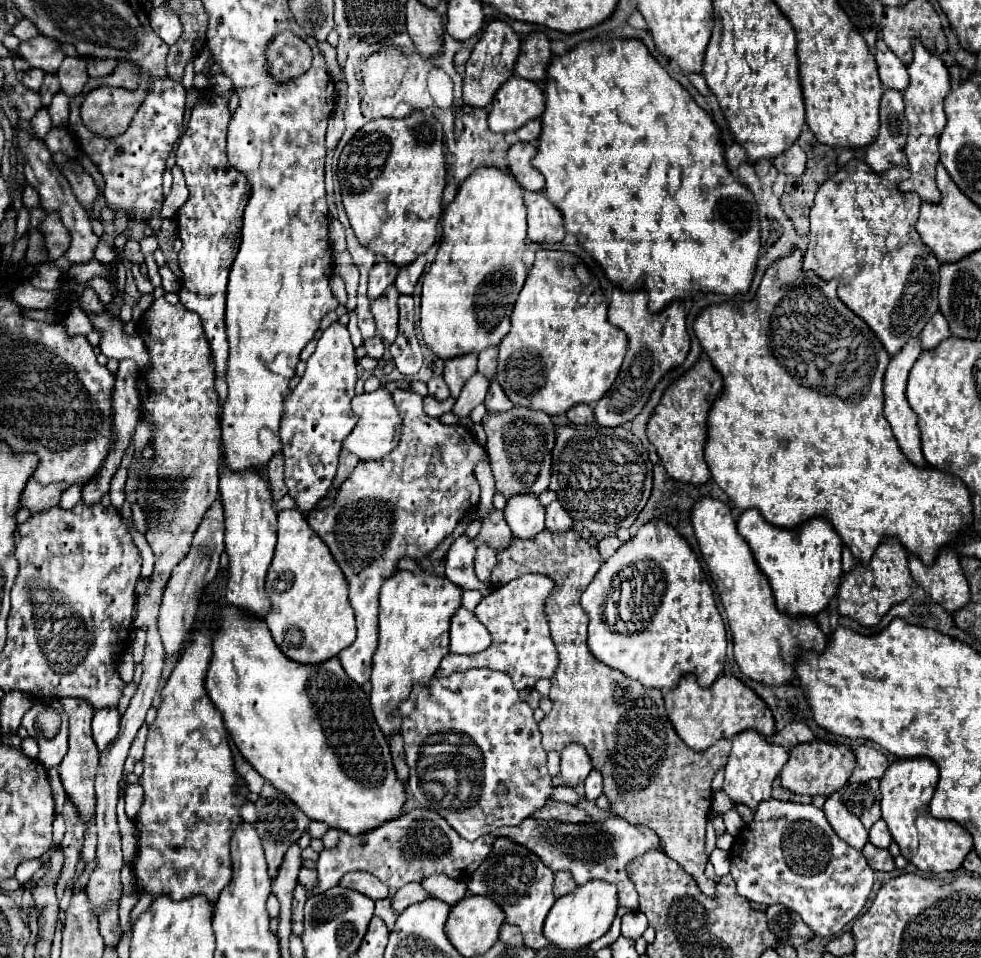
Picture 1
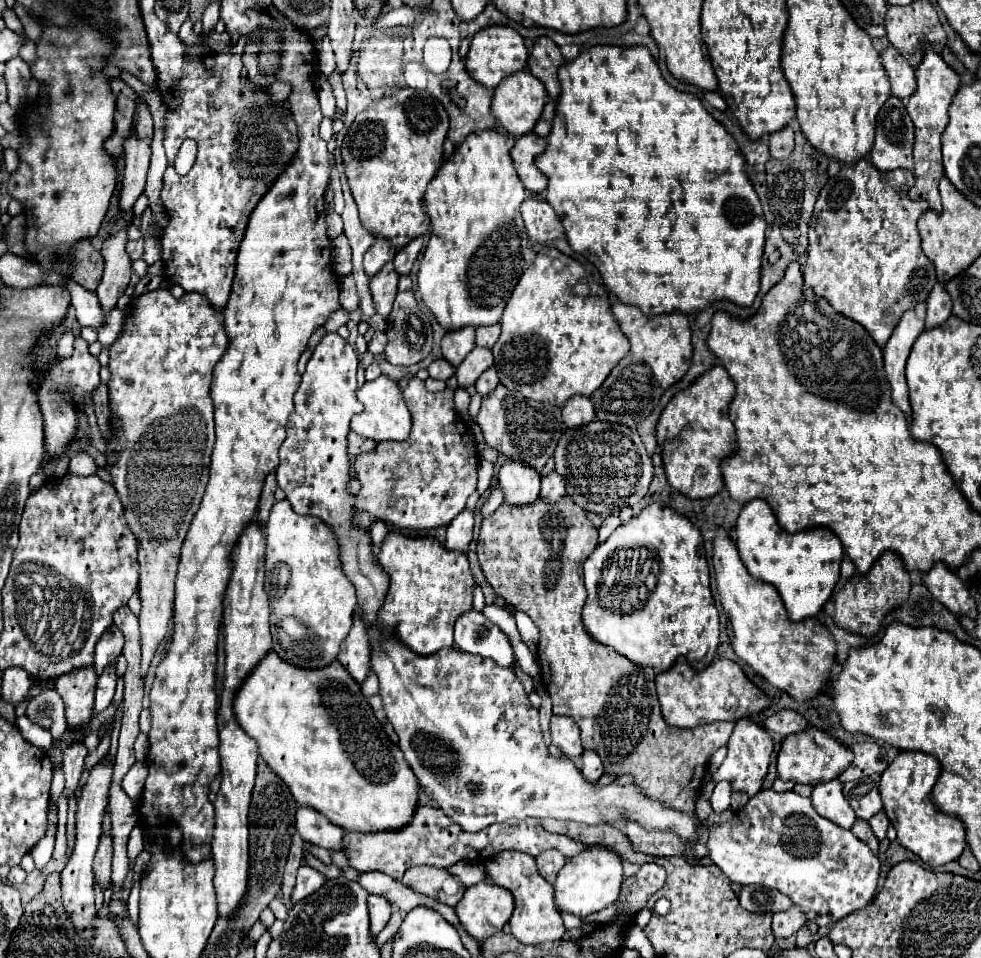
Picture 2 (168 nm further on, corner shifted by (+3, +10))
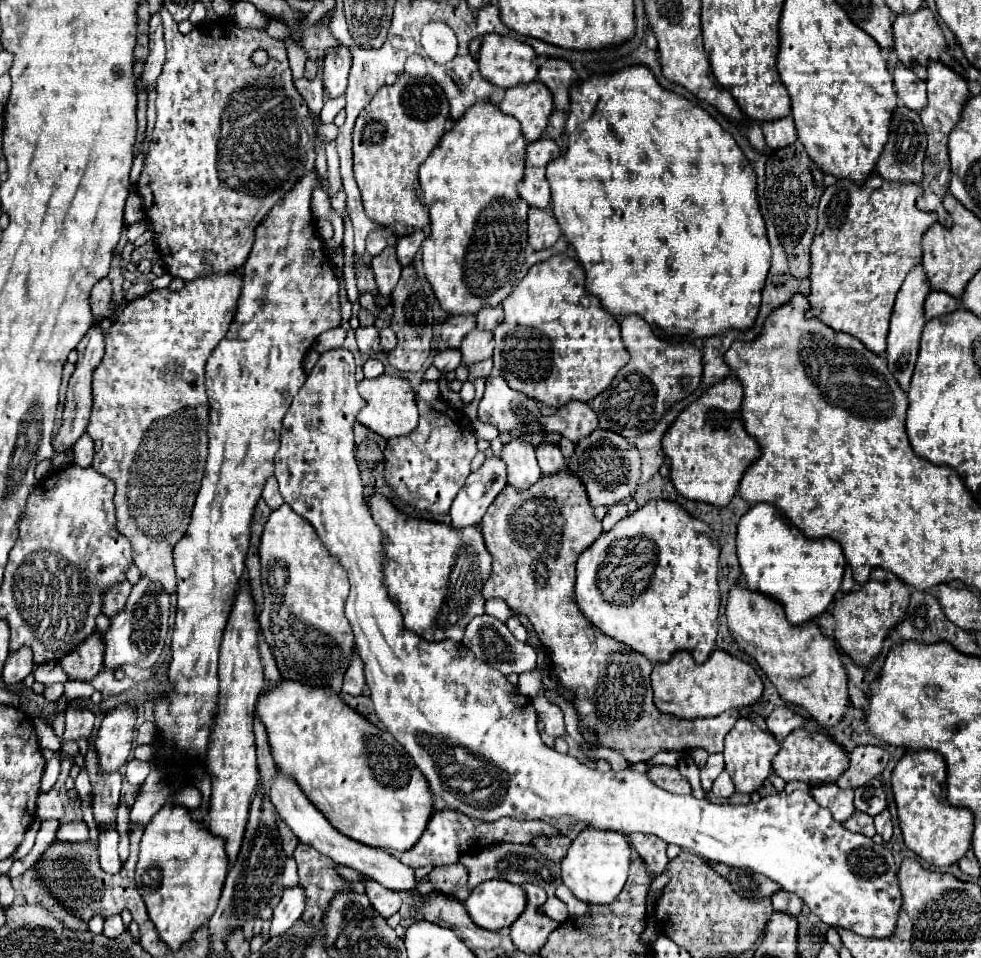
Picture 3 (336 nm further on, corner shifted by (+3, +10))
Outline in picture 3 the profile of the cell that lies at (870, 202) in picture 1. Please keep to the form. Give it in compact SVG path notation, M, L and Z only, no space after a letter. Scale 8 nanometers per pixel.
M870 174L868 180L864 184L856 184L848 178L840 178L836 180L836 184L828 186L820 198L820 206L818 206L818 228L816 228L816 236L812 242L812 270L810 270L810 312L812 316L820 318L822 322L826 322L830 328L834 328L836 332L848 332L852 336L856 336L860 342L864 342L864 346L876 354L882 354L886 350L886 334L888 334L888 324L890 324L890 314L892 314L892 306L898 294L898 288L902 286L902 280L908 276L910 268L914 268L914 264L922 264L922 234L930 228L930 224L934 224L938 220L938 216L934 212L924 212L916 206L916 198L922 194L922 186L918 184L890 184L888 180L882 180L878 174Z

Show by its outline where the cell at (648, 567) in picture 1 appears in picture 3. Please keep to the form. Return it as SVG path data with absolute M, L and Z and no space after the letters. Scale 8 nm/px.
M650 500L580 554L576 562L578 608L602 634L644 654L652 664L668 662L678 650L688 650L702 664L714 650L718 631L718 554L718 540L704 522L692 518L676 502Z

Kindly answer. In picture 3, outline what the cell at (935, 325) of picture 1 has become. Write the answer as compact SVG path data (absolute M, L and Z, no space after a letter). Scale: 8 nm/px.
M932 290L924 302L924 316L926 316L926 320L932 320L938 316L950 314L956 308L958 308L958 300L954 300L952 296L946 296L946 292Z

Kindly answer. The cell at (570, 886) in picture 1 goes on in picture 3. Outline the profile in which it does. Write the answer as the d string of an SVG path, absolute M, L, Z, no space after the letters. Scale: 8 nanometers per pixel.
M562 834L560 838L538 838L534 840L534 848L538 848L538 852L546 858L552 860L556 864L560 864L560 860L566 856L568 848L570 848L570 838L566 834Z

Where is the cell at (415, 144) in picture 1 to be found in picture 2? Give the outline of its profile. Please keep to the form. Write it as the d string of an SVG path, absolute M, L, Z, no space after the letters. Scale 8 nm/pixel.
M400 88L396 94L376 100L368 110L356 116L342 142L342 162L356 206L360 210L360 220L374 236L382 236L396 248L402 248L410 240L428 232L430 220L428 216L424 220L424 190L444 160L442 144L446 140L446 132L448 114L444 106L426 90Z

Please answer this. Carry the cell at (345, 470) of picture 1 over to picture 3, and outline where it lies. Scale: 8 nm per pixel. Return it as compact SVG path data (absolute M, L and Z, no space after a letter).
M354 422L354 436L356 436L356 460L360 470L372 470L384 460L386 440L376 432L368 430L366 426Z

